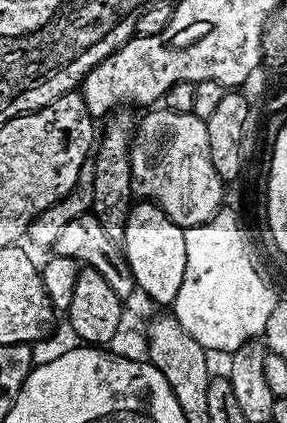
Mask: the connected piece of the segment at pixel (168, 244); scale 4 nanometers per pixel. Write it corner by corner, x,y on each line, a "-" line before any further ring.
138,202
131,207
120,247
134,275
135,285
142,288
155,305
173,305
176,294
180,294
180,282
184,282
186,265
185,237
181,226
172,222
172,218
168,218
168,214
156,205

